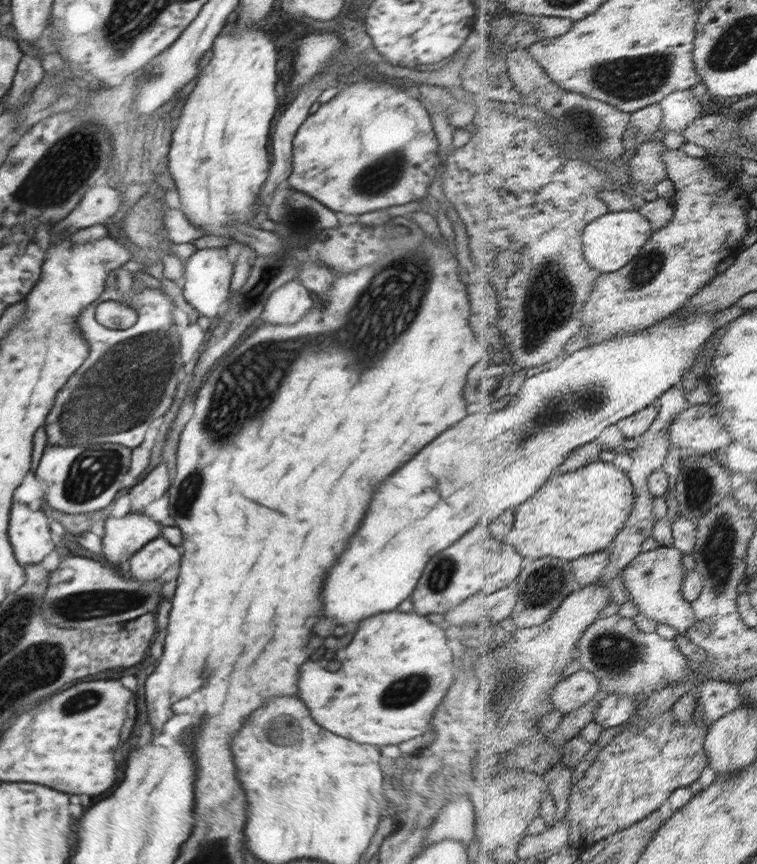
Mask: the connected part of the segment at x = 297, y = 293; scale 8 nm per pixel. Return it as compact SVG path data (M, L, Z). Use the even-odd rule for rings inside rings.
M294 278L270 293L261 318L266 324L298 323L310 311L312 304L314 300L310 291Z

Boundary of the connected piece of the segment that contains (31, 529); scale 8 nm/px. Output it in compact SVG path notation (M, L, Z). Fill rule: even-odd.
M20 502L13 503L9 514L8 538L12 545L15 559L20 565L40 563L48 554L50 554L50 552L52 552L52 550L54 550L54 540L58 540L58 538L52 538L50 534L52 533L48 524L48 516L46 516L42 510L31 509L27 504Z

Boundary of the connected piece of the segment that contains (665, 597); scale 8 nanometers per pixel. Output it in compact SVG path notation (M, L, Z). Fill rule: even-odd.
M663 545L651 551L643 551L623 574L626 590L630 592L630 600L636 602L638 610L658 620L660 626L668 624L678 629L680 634L689 632L698 622L694 603L685 597L688 570L684 567L682 557L682 549Z

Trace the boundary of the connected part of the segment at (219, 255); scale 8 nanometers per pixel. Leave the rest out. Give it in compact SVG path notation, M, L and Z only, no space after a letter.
M223 245L220 247L198 249L185 260L184 277L180 285L183 288L185 301L191 304L200 316L207 316L212 320L220 314L224 304L230 298L233 267L233 257Z

